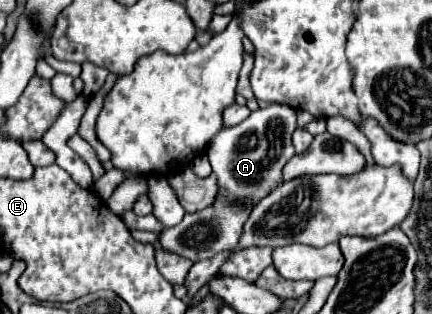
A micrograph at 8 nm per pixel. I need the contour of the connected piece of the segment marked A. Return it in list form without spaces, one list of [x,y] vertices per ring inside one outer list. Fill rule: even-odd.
[[[268,104],[252,112],[244,122],[222,128],[206,148],[212,172],[218,178],[220,194],[216,200],[168,230],[162,230],[160,246],[172,250],[192,262],[206,260],[218,252],[232,250],[240,242],[244,222],[250,218],[252,208],[282,184],[284,166],[296,156],[292,146],[292,132],[296,130],[296,110],[284,104]],[[250,202],[250,204],[248,204]]]

